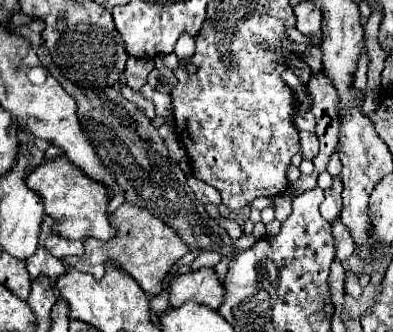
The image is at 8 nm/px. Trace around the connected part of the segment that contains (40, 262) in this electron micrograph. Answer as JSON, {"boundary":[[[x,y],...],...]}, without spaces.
{"boundary":[[[36,250],[34,256],[28,260],[26,268],[28,268],[32,280],[38,278],[38,276],[46,276],[46,278],[50,278],[52,288],[54,288],[54,282],[66,272],[66,270],[64,270],[64,264],[62,264],[58,258],[46,254],[46,250]]]}

